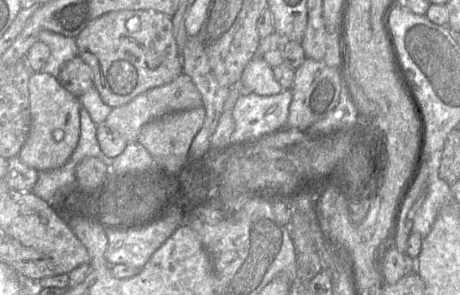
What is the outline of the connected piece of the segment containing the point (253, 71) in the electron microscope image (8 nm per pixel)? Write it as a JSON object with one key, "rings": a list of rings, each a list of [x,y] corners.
{"rings":[[[254,56],[247,63],[239,81],[245,88],[261,96],[276,95],[283,90],[274,78],[271,66],[262,57]]]}

